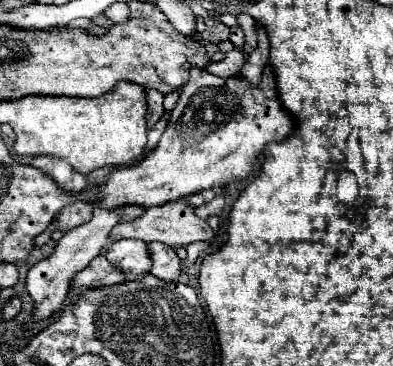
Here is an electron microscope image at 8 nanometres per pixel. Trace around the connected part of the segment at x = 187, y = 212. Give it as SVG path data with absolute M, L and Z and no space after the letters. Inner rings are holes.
M179 199L179 201L171 201L159 207L147 207L145 213L133 221L119 221L119 225L115 225L109 233L109 239L119 241L119 239L141 239L145 243L165 243L169 247L183 247L189 245L193 241L211 241L215 237L215 231L211 235L211 227L207 225L205 219L197 217L195 207L187 203L187 199Z

